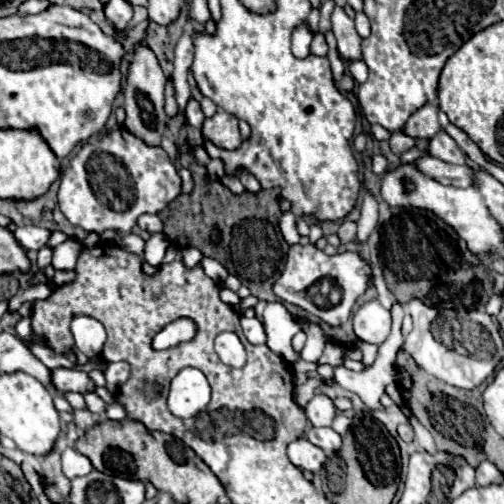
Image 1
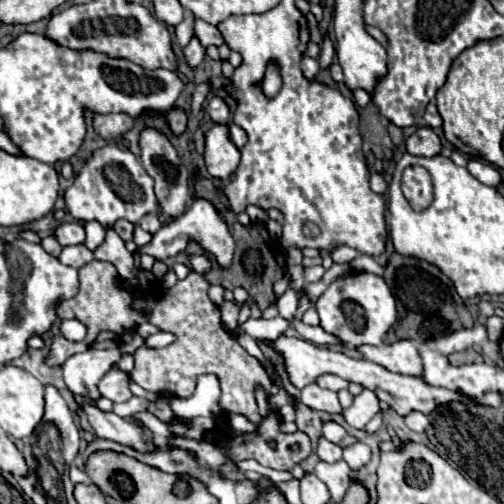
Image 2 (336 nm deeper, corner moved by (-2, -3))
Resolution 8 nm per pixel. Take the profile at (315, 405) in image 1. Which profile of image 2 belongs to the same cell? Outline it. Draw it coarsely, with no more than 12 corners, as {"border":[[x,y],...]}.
{"border":[[319,440],[317,454],[323,462],[339,462],[341,446]]}

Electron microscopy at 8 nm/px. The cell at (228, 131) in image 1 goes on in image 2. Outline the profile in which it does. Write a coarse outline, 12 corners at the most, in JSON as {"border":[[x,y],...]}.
{"border":[[225,124],[205,140],[205,164],[213,178],[227,180],[239,166],[239,150]]}

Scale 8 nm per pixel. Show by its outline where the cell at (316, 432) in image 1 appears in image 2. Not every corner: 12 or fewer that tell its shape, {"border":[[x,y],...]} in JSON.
{"border":[[319,462],[317,478],[331,500],[341,502],[349,484],[347,462]]}

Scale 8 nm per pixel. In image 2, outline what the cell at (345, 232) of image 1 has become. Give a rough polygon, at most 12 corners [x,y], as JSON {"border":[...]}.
{"border":[[337,246],[331,252],[333,262],[349,264],[357,258],[357,250]]}

